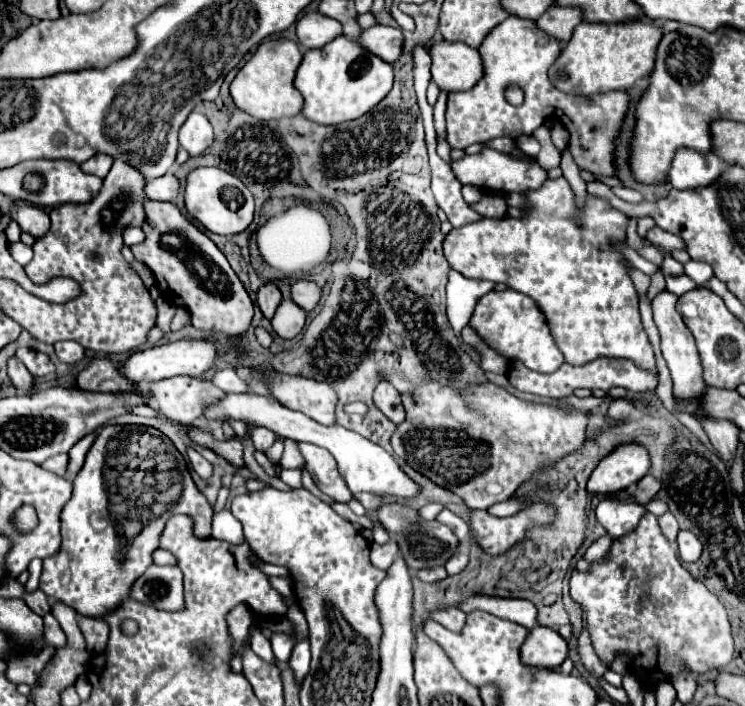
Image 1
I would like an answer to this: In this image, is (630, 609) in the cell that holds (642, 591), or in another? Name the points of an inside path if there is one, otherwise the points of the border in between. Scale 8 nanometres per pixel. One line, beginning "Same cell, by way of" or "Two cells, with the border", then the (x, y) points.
Same cell, by way of (632, 602)

